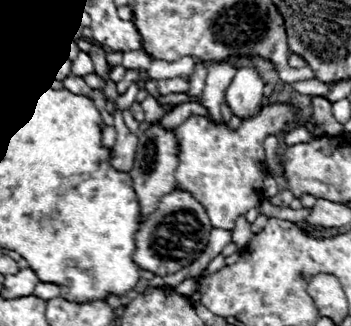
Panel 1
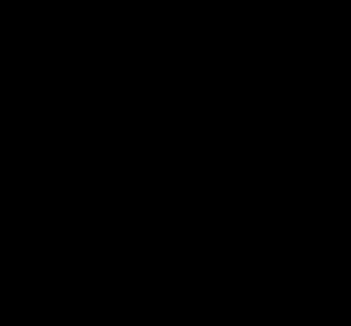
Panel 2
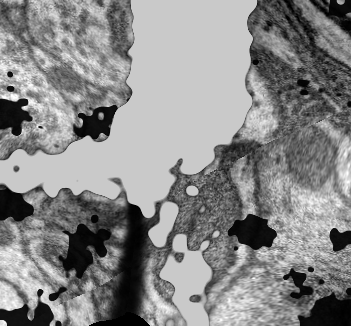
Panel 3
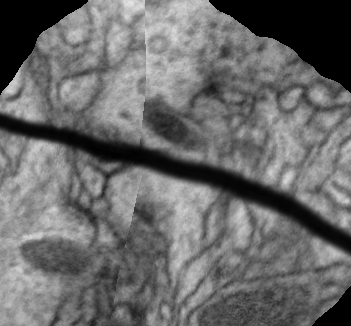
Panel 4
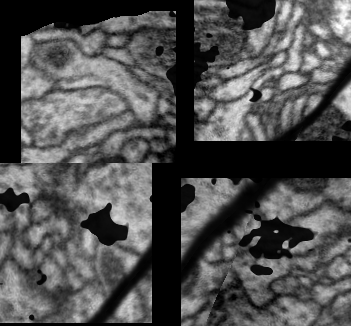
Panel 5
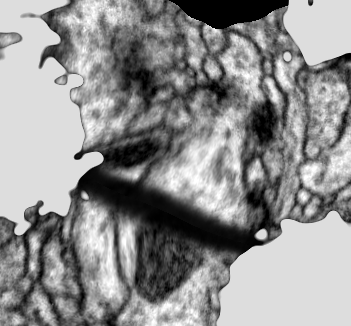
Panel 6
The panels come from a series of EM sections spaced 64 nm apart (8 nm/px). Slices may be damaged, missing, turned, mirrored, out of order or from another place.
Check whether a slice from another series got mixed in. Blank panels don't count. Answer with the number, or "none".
3

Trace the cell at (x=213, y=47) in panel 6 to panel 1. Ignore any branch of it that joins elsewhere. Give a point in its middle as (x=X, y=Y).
(x=75, y=84)

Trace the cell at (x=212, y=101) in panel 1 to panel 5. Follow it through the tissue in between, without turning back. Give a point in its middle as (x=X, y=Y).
(x=71, y=68)

